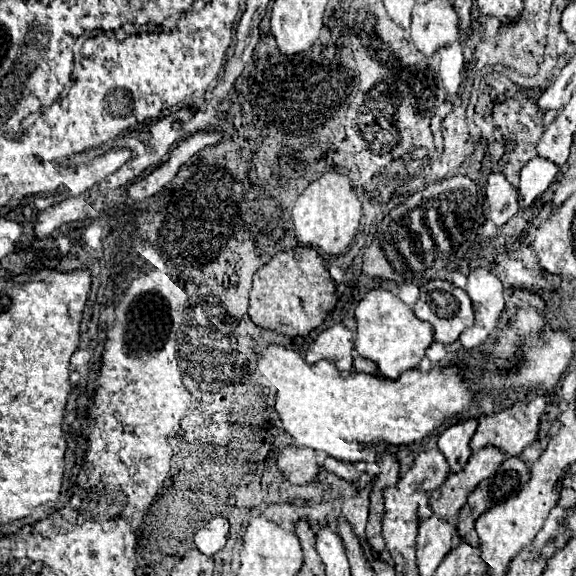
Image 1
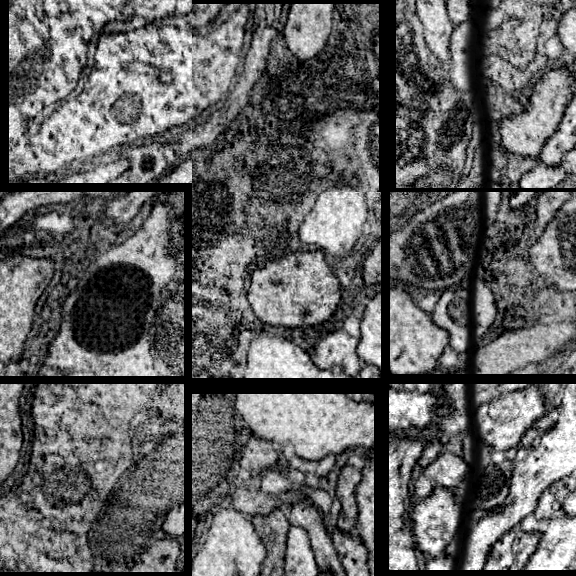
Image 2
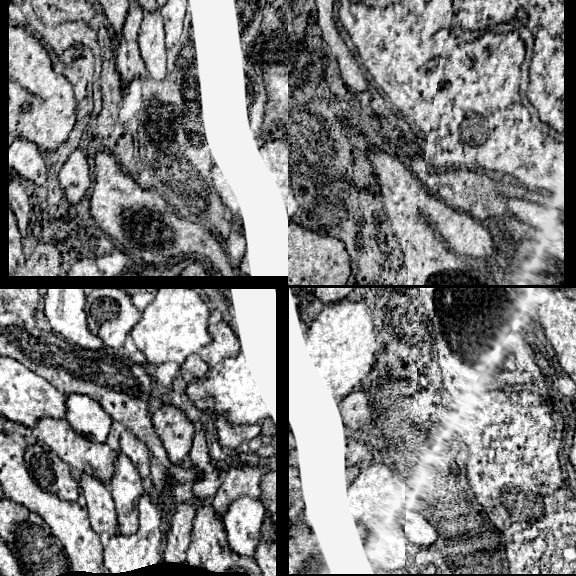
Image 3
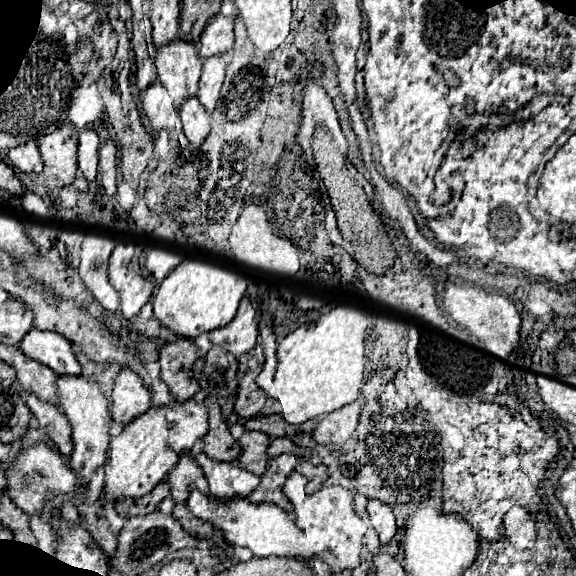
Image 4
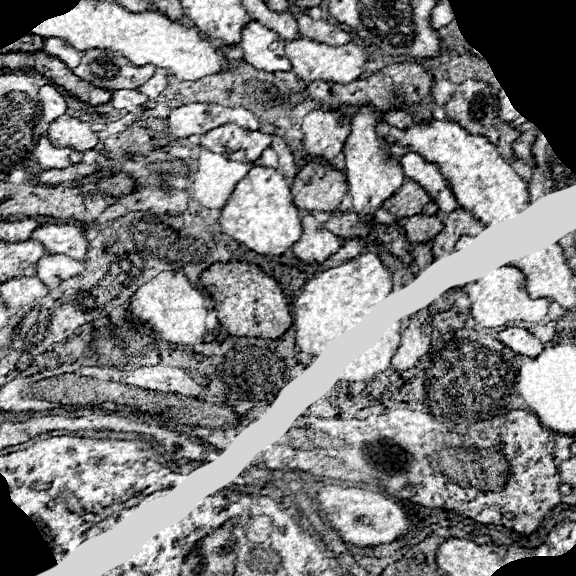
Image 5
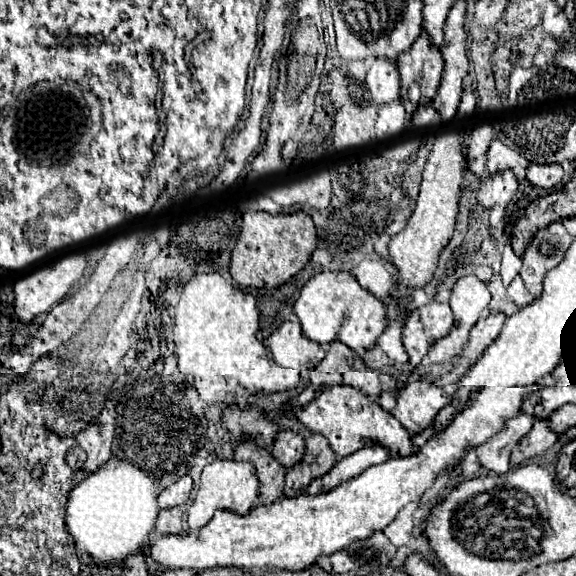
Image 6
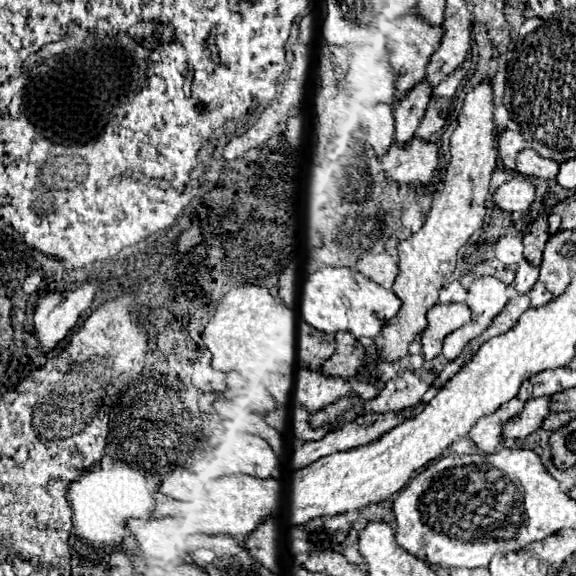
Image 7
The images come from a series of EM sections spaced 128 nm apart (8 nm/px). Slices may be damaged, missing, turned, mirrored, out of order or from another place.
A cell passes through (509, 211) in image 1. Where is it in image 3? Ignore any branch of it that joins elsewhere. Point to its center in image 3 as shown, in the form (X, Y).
(73, 178)

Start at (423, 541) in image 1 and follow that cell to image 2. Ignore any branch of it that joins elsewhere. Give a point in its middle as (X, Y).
(436, 520)

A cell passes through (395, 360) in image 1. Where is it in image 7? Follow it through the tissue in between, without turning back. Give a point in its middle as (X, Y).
(343, 300)

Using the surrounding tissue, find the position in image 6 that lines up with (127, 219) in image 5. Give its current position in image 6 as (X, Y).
(394, 190)

